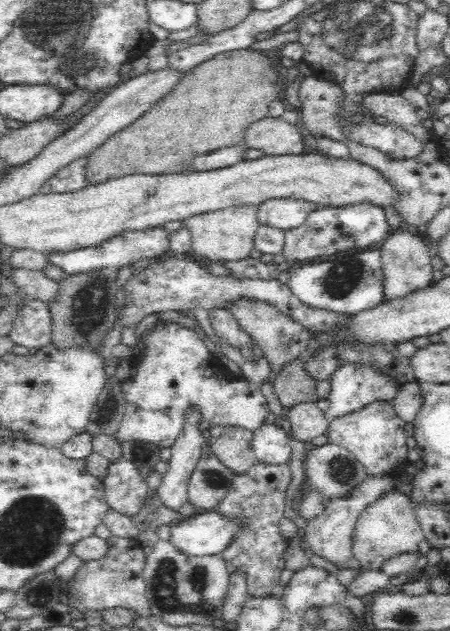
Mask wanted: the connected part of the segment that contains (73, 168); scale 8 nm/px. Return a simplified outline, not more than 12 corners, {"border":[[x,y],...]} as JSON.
{"border":[[87,156],[62,167],[39,188],[42,194],[74,192],[90,186]]}

